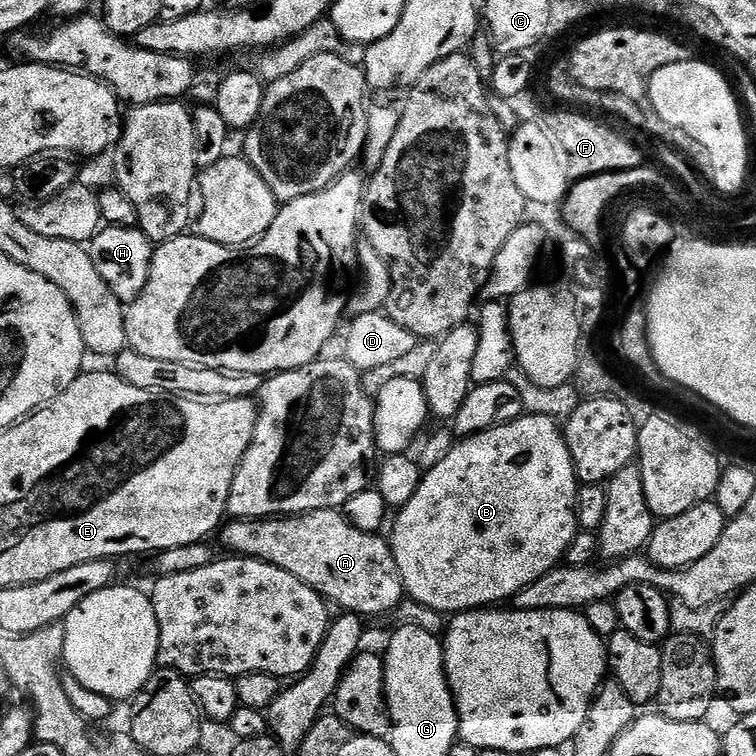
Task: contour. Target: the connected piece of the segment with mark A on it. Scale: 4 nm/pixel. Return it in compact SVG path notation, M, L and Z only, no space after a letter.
M335 508L303 512L301 516L283 518L261 518L259 520L233 519L219 529L218 537L229 548L229 553L250 556L254 560L265 560L306 582L325 601L334 603L345 613L357 613L361 617L380 616L400 604L400 596L405 595L400 582L400 571L394 562L391 543L375 532L363 532L349 522L343 511Z

